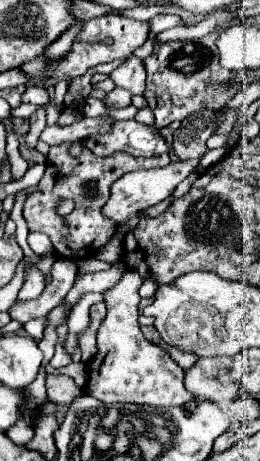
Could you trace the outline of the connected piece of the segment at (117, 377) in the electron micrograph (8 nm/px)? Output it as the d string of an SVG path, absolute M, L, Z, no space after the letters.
M125 272L121 280L105 292L107 318L103 320L97 346L99 352L89 362L89 380L85 392L105 404L147 404L147 406L181 406L195 400L183 386L183 370L173 364L171 356L159 346L145 340L137 322L139 286L141 276L137 272Z

